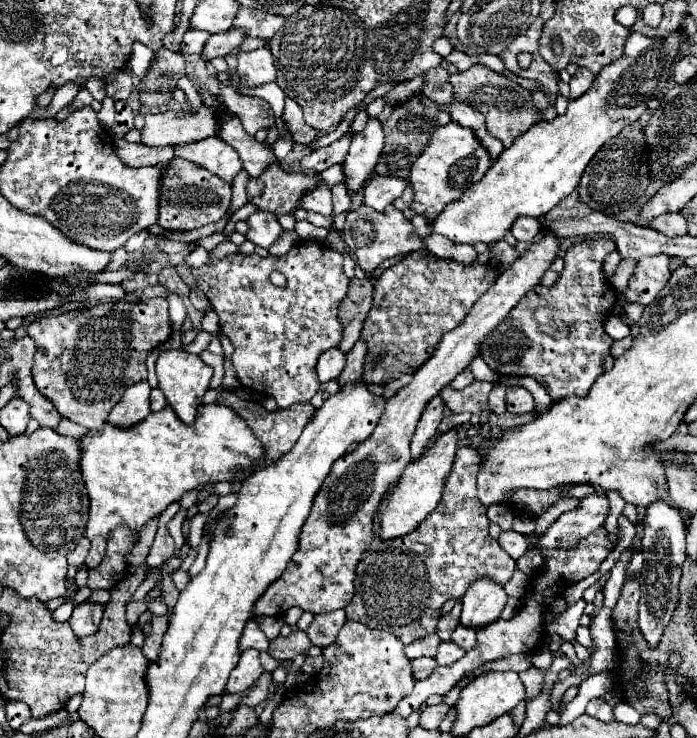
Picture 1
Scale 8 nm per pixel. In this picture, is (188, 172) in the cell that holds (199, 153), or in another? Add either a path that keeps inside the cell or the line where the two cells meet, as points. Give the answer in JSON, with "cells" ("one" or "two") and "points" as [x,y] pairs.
{"cells":"two","points":[[174,157],[188,160],[193,162],[193,164],[197,164],[197,166],[202,166],[205,170],[209,170],[211,174],[232,183]]}

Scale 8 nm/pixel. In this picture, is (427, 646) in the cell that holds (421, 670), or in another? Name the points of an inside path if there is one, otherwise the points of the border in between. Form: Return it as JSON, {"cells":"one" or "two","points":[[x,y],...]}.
{"cells":"two","points":[[410,661],[422,657],[435,657]]}

